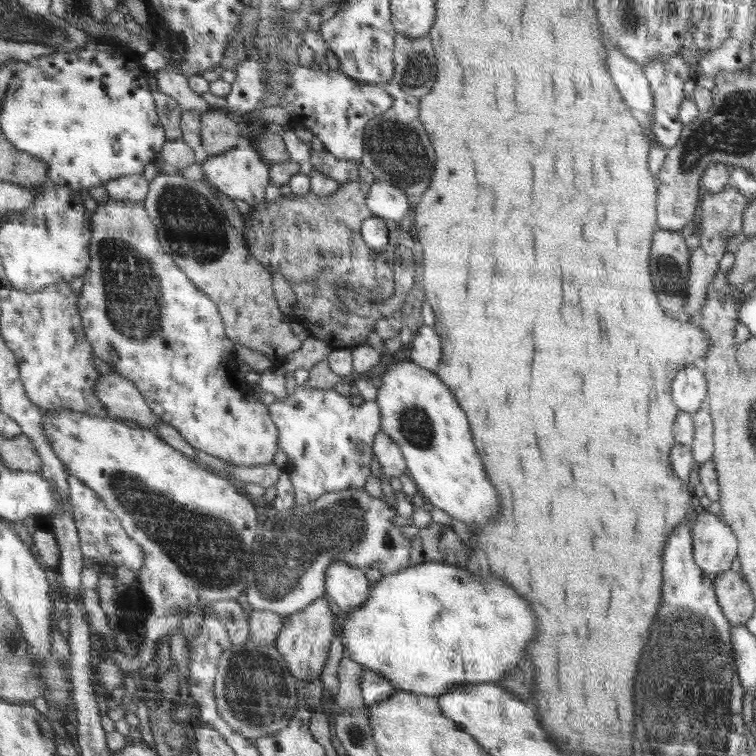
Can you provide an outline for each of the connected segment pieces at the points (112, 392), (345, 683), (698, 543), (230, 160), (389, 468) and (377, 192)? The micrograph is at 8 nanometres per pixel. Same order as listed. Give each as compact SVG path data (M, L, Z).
M112 372L111 374L104 375L103 380L97 387L99 392L99 398L104 401L106 407L110 412L110 418L114 420L122 421L124 418L136 420L141 426L155 429L158 426L158 422L162 418L160 415L150 407L150 403L145 398L145 394L139 390L139 387L130 378L122 375L118 372Z
M346 650L342 653L342 659L338 666L339 690L333 696L333 702L338 704L340 710L356 709L362 706L362 687L360 687L360 676L364 672L365 666L348 658Z
M698 510L692 524L694 537L694 562L706 575L716 579L720 573L730 570L736 558L736 533L718 516Z
M243 142L226 152L211 157L202 157L204 180L233 200L244 201L249 207L262 203L266 186L271 183L269 163L264 162L252 145Z
M378 433L377 440L374 441L374 455L382 465L382 472L388 477L399 477L408 472L408 464L401 447L394 438L386 433Z
M374 180L369 185L368 207L373 216L388 221L402 220L408 212L408 194L388 181Z

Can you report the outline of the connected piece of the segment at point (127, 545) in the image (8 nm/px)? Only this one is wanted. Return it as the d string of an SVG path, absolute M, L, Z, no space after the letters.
M70 475L68 480L71 486L73 511L78 528L80 528L84 554L96 559L98 564L109 563L114 567L126 566L126 568L132 568L140 574L142 568L145 567L144 561L146 561L146 552L144 552L143 546L128 534L126 527L122 524L122 519L109 509L94 488L90 488L78 476Z

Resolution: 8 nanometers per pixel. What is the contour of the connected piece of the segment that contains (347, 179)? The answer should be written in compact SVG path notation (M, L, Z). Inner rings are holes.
M311 148L309 161L313 170L321 172L341 183L350 183L359 180L358 164L354 161L338 159L326 149Z

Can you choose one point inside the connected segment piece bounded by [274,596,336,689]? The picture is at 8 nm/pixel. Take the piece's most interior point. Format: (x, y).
(305, 637)

